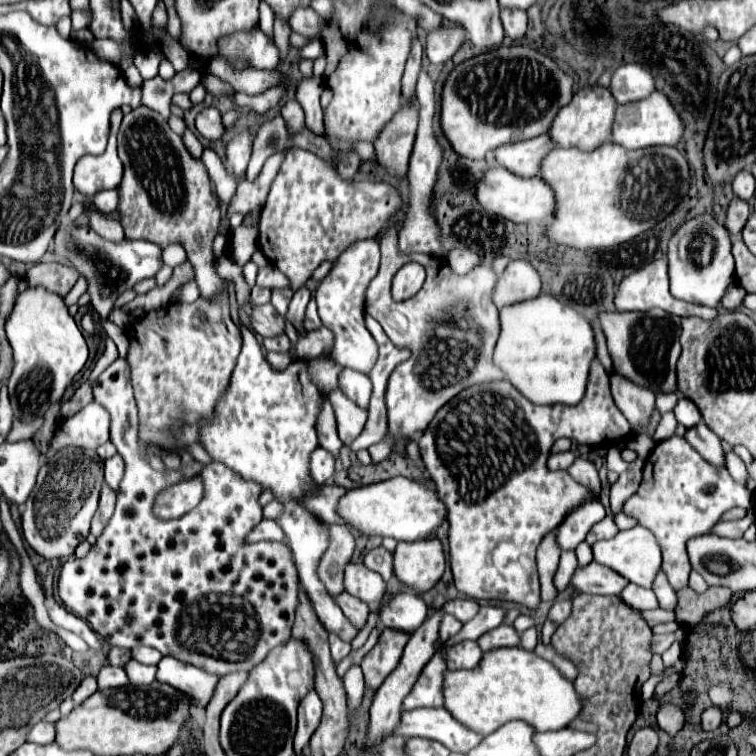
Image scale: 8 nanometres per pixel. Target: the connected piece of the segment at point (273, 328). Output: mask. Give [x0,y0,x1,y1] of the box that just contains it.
[250,304,284,336]

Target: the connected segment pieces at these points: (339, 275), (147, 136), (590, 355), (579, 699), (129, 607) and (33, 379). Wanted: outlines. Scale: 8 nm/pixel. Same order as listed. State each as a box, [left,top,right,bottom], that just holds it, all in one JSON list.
[[314,238,380,374],[118,106,222,294],[494,294,596,406],[444,646,586,736],[58,360,300,678],[6,288,88,422]]

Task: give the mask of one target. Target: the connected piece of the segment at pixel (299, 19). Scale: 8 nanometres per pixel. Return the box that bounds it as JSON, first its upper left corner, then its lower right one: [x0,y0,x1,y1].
[290,8,320,36]

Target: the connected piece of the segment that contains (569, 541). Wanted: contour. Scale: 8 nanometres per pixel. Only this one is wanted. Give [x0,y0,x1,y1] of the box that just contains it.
[556,500,604,550]

